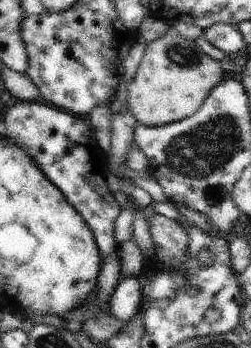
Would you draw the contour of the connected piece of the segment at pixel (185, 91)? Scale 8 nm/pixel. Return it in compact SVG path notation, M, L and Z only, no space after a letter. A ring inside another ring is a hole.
M167 32L146 42L143 57L128 85L128 108L136 121L147 127L181 121L201 107L211 88L223 79L223 73L221 62L205 54L197 43Z

